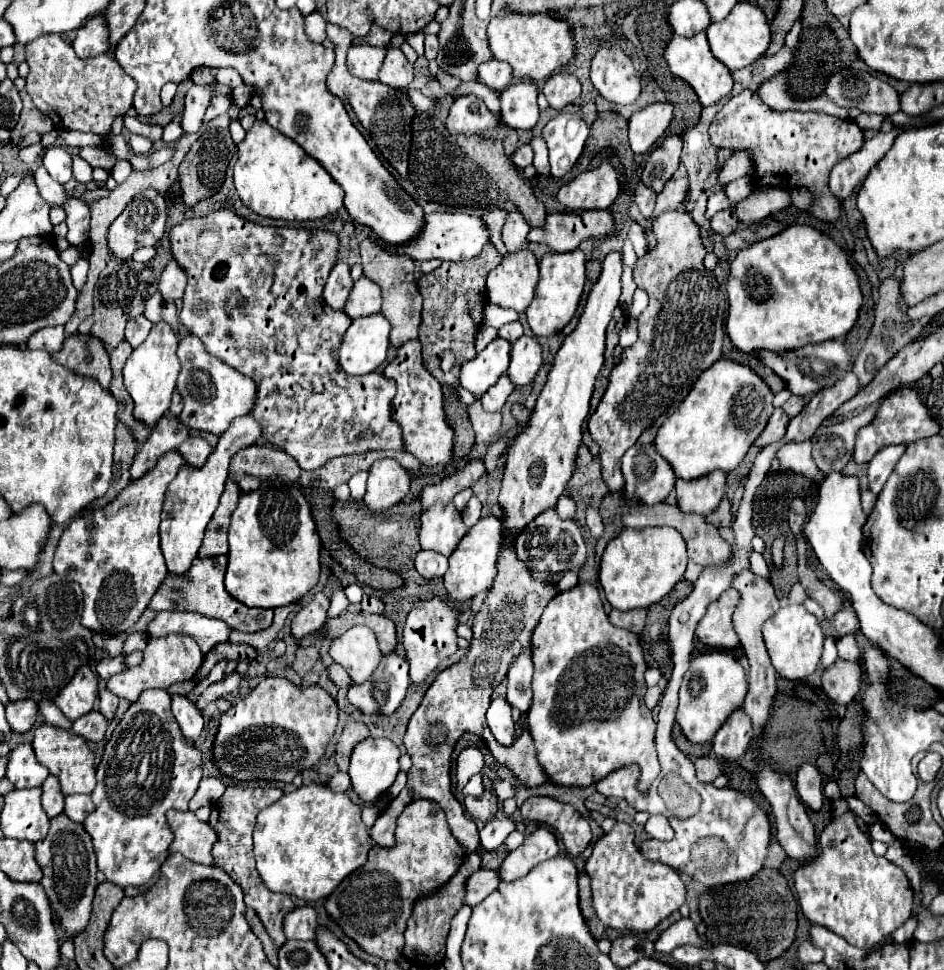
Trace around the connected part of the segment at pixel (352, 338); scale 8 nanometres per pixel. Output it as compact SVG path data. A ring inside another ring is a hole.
M369 315L355 319L347 329L337 363L349 375L365 375L375 371L389 349L389 321L381 315Z

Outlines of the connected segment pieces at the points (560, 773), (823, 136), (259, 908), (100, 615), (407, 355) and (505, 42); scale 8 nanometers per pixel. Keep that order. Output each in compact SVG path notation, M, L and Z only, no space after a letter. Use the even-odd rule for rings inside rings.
M575 585L569 591L561 591L545 607L545 611L541 615L541 621L537 625L537 631L533 633L531 651L533 651L533 663L535 663L535 677L533 677L533 705L529 709L529 713L527 713L527 725L529 725L529 731L531 731L533 739L535 739L537 759L541 763L541 767L545 769L545 773L551 777L551 781L557 783L557 785L565 785L565 787L587 787L587 785L597 783L599 779L603 779L605 775L609 775L611 771L615 771L615 769L619 769L623 765L637 763L643 769L643 793L647 793L649 787L653 785L653 781L657 779L661 767L659 767L659 759L657 759L657 751L655 743L653 743L653 737L655 737L655 721L651 717L651 711L645 707L645 691L647 691L647 685L645 685L643 673L645 673L647 665L645 665L643 649L639 645L639 637L633 635L631 631L617 629L617 627L613 627L609 623L607 613L603 611L603 601L601 601L599 589L595 585Z
M743 91L743 93L739 93L737 97L731 97L729 99L729 103L717 113L717 117L713 119L713 123L711 123L711 127L709 127L709 137L711 137L711 143L715 145L715 147L729 147L729 149L735 149L735 151L749 151L749 155L751 155L751 161L753 161L753 167L755 167L755 171L753 171L753 185L755 185L755 189L767 189L767 187L781 187L781 189L795 189L795 187L805 187L811 195L813 195L813 204L807 212L814 216L815 218L821 221L827 221L827 223L831 223L831 221L837 221L840 216L842 203L838 202L835 196L830 192L829 185L827 185L827 181L829 181L829 173L831 173L831 169L833 169L833 165L835 163L839 163L841 159L845 159L845 157L849 157L851 153L855 153L855 151L859 151L861 149L861 145L863 145L863 131L853 123L853 121L849 121L849 119L835 119L835 117L831 117L831 115L827 115L827 113L817 113L817 111L773 111L773 109L769 109L769 107L765 107L765 103L761 101L761 97L755 93L755 91Z
M227 787L223 797L215 803L213 811L211 811L211 817L209 817L209 823L215 827L215 831L219 833L219 841L215 843L213 847L213 855L215 855L215 863L219 867L223 867L243 889L245 893L245 905L251 907L265 931L269 933L269 937L273 939L273 943L277 945L277 949L287 941L285 939L285 933L283 933L283 917L293 911L293 901L289 895L281 895L281 893L273 893L265 887L261 875L257 873L255 869L255 855L253 855L253 841L251 841L251 833L255 829L255 817L261 809L265 809L267 805L275 803L281 795L284 795L283 791L279 788L273 787L257 787L255 789L249 789L249 787L243 787L243 789L237 789L237 787Z
M177 451L161 457L153 471L131 481L109 505L75 519L61 535L55 551L55 573L67 575L83 589L81 625L103 635L127 633L147 609L151 597L167 575L159 547L159 523L163 497L181 469L183 459Z
M409 341L399 347L397 357L385 367L383 375L397 385L397 393L391 399L391 415L401 425L405 451L417 455L425 465L447 465L453 459L453 431L449 431L449 425L445 423L441 385L423 367L421 343Z
M503 11L495 19L491 19L487 33L493 57L499 61L507 61L513 67L515 79L543 81L563 69L577 55L577 43L573 39L569 23L543 13L521 15Z

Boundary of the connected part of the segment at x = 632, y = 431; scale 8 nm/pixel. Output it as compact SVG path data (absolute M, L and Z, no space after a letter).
M639 183L633 191L633 199L639 207L641 214L651 216L649 221L653 223L653 233L657 239L657 245L641 257L635 267L633 267L633 281L637 287L645 289L649 295L649 305L647 309L637 317L637 329L639 337L635 345L623 349L619 363L613 367L609 375L609 385L607 391L597 407L597 411L589 417L587 429L593 437L593 441L599 445L599 461L601 461L601 473L603 481L611 491L619 491L623 487L623 475L621 475L621 457L623 453L637 443L639 435L653 425L653 419L659 415L667 413L671 407L677 407L699 375L709 369L715 361L721 359L721 345L723 345L723 319L725 319L725 293L719 289L719 283L715 281L713 271L707 271L703 265L705 257L705 247L699 237L699 227L693 223L689 213L679 213L679 211L667 211L659 217L653 217L656 204L657 193L647 187L645 183Z

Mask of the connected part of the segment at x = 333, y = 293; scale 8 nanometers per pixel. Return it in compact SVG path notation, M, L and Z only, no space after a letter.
M337 263L331 269L331 275L329 275L329 279L325 283L325 289L323 289L325 305L329 305L331 309L343 309L351 287L353 287L353 279L349 275L349 265Z

